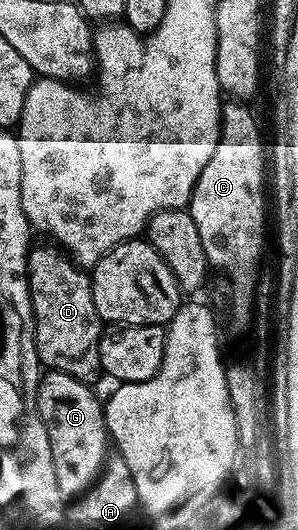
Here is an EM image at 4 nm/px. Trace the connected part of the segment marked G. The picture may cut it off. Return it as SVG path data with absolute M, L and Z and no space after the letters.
M48 371L45 372L43 376L41 376L40 388L36 391L38 411L40 412L42 423L46 427L46 435L50 439L50 451L54 455L54 475L58 475L58 487L62 487L64 496L69 499L79 498L81 495L87 494L89 490L91 490L93 486L95 486L100 475L100 469L102 468L102 466L104 466L104 459L110 452L110 438L108 435L108 428L106 427L106 423L104 422L104 406L102 404L101 398L96 398L96 393L92 389L95 388L93 388L91 384L79 381L78 379L74 379L70 375L66 375L65 373L58 373L55 371Z

